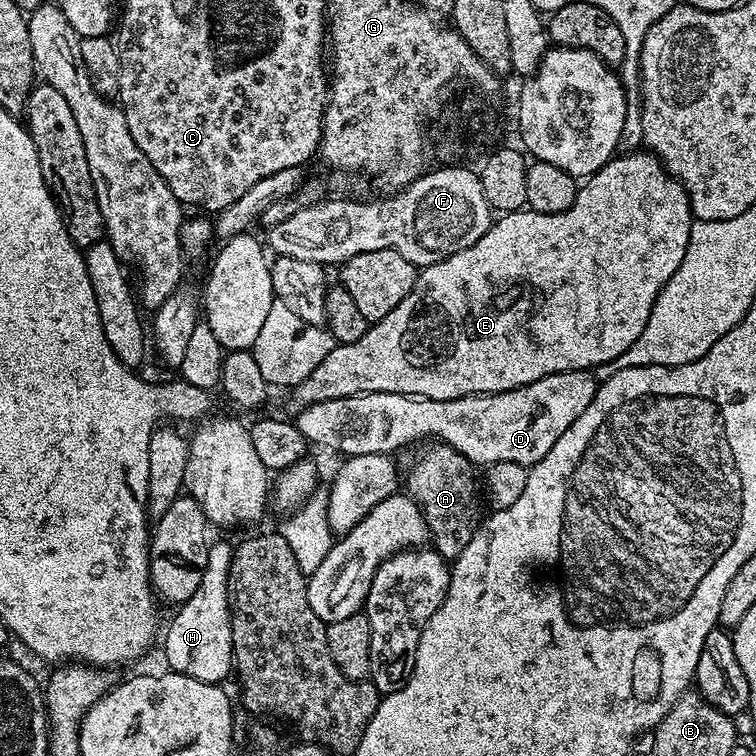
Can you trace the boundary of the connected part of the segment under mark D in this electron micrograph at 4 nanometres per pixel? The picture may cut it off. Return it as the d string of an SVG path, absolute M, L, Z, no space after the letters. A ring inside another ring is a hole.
M581 370L550 374L538 382L530 382L514 390L449 400L385 392L358 394L346 398L330 398L326 402L314 402L295 413L294 423L309 445L317 444L320 448L341 452L340 456L344 458L364 454L396 454L399 448L404 448L415 440L427 441L429 438L435 438L439 443L449 444L451 448L458 450L458 454L462 454L474 466L500 462L531 466L537 464L546 454L550 454L550 446L554 446L554 442L558 442L558 438L562 438L562 434L566 434L569 426L576 421L578 414L582 414L582 410L590 406L597 387L595 375L591 371Z

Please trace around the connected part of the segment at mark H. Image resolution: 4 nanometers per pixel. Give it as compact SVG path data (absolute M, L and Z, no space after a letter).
M220 540L211 545L208 550L208 561L201 574L201 581L198 583L197 590L194 591L189 600L181 603L175 610L176 617L168 624L168 633L163 633L162 647L169 658L169 666L171 671L189 676L190 678L198 678L198 682L206 682L207 684L220 684L227 678L228 672L233 671L234 661L232 659L232 612L228 608L228 571L230 570L230 562L232 561L231 543Z

